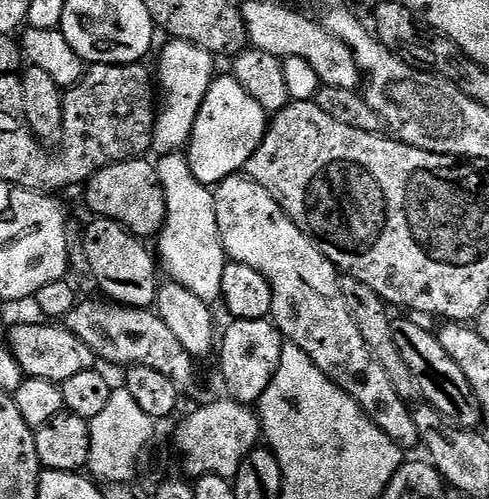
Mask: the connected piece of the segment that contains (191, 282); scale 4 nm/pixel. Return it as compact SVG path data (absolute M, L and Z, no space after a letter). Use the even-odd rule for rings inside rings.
M182 153L162 155L158 159L157 169L159 179L163 185L163 191L167 196L167 222L163 225L161 233L158 235L159 242L158 253L161 255L161 262L167 265L167 270L172 279L180 282L185 288L197 296L201 296L203 302L214 303L222 295L221 276L219 272L187 272L191 266L203 266L191 264L189 258L195 258L191 252L199 252L203 246L203 232L213 232L219 234L217 228L217 212L215 211L215 195L208 187L203 186L193 176L191 165L188 164L186 157ZM163 253L163 258L162 254Z

